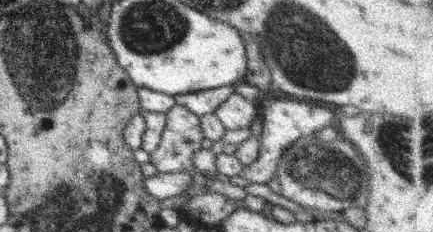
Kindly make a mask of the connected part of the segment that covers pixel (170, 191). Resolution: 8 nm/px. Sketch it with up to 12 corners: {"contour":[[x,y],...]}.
{"contour":[[188,172],[158,173],[144,180],[156,199],[185,193],[193,183]]}

